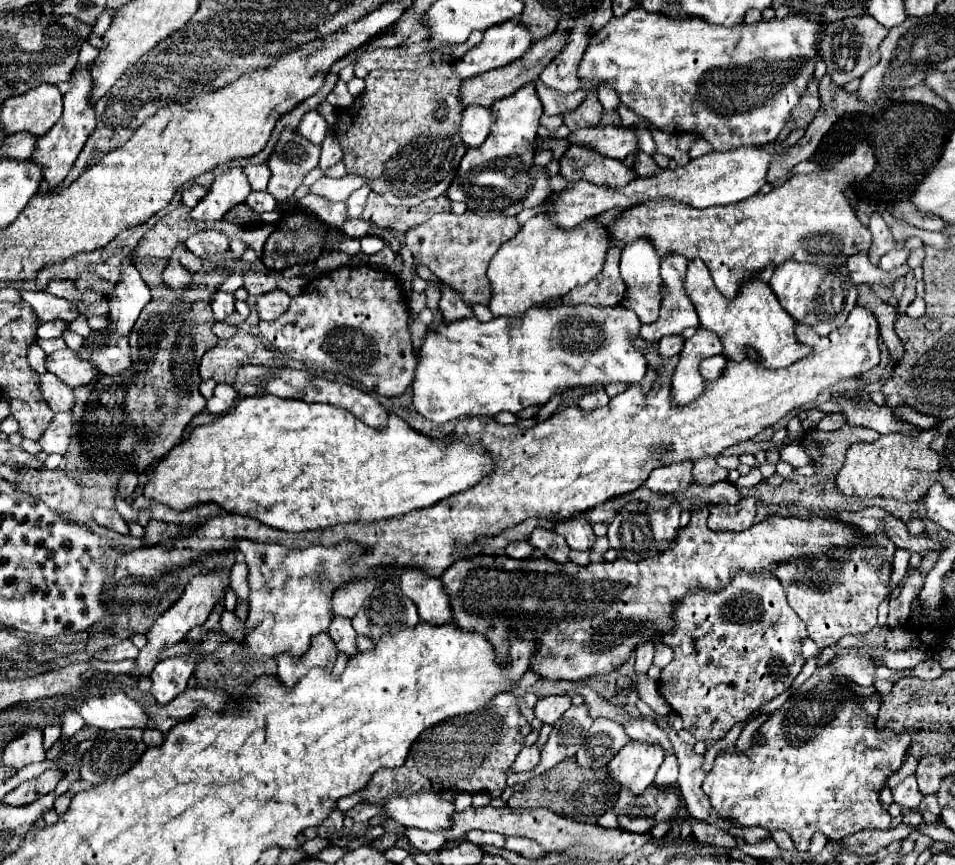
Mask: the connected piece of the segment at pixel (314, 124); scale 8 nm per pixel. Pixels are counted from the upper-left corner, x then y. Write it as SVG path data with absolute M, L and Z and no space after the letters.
M310 111L310 113L306 113L306 117L302 119L298 133L304 135L304 139L312 141L312 145L320 145L320 143L324 141L326 133L328 133L328 127L326 127L322 115L318 115L316 111Z

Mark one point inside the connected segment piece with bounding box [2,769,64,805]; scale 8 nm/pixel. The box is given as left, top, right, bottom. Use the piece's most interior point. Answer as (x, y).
(31, 790)

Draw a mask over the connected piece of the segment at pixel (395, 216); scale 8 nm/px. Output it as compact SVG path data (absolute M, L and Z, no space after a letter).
M378 193L368 195L368 203L364 207L364 213L360 215L362 219L384 227L384 229L394 229L394 231L408 231L410 227L416 227L430 219L434 213L450 213L452 211L452 201L450 197L436 197L432 201L424 201L418 207L394 207L384 201Z

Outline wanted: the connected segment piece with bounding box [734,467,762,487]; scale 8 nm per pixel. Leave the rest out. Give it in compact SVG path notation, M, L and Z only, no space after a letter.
M754 467L748 475L740 477L734 485L738 485L738 487L750 487L750 485L758 485L760 481L762 481L762 473L760 473L760 469L758 469L758 467Z

